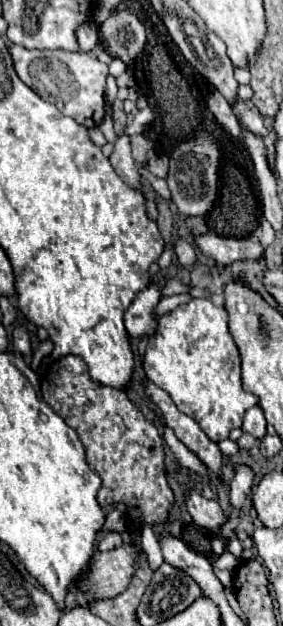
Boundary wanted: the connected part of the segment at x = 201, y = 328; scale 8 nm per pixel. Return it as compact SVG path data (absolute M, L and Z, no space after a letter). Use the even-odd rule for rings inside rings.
M192 299L160 317L156 333L148 341L144 371L152 383L172 397L178 411L192 417L212 441L226 439L230 429L242 425L242 415L258 403L256 395L242 389L240 353L232 335L228 333L228 313L224 307L216 307L210 299Z

